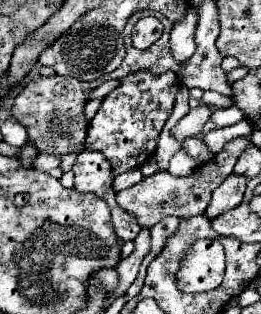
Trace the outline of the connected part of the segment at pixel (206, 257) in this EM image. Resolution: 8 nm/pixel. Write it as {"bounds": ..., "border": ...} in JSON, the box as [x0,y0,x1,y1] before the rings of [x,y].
{"bounds":[177,240,225,292],"border":[[[197,240],[181,258],[177,288],[181,292],[205,292],[221,284],[225,272],[225,250],[219,240]]]}

